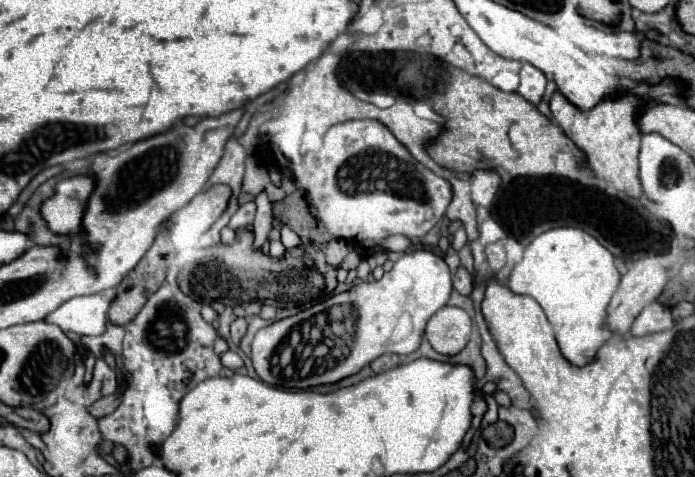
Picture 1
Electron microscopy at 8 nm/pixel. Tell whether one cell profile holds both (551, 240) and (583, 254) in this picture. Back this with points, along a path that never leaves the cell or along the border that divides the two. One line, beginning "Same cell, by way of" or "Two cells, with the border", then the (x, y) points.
Same cell, by way of (551, 239), (567, 246)

